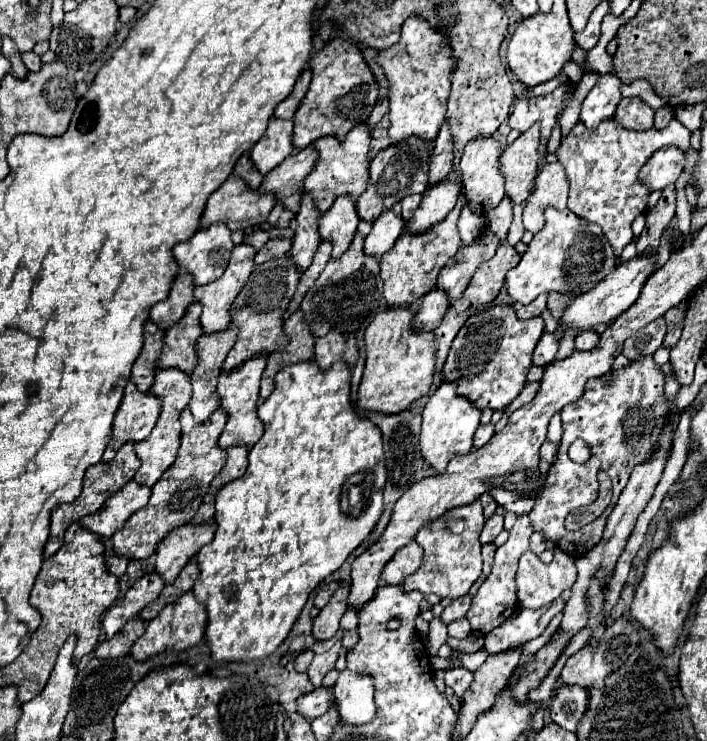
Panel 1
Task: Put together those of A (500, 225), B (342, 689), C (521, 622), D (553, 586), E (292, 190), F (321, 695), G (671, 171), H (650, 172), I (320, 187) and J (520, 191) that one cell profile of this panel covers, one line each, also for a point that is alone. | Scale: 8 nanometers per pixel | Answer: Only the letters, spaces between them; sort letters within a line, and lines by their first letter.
A
B
C
D
E
F
G H
I
J

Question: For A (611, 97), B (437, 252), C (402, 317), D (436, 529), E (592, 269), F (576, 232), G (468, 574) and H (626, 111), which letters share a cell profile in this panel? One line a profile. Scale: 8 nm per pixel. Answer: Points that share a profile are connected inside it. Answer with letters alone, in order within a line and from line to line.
A
B
C
D G
E F
H

